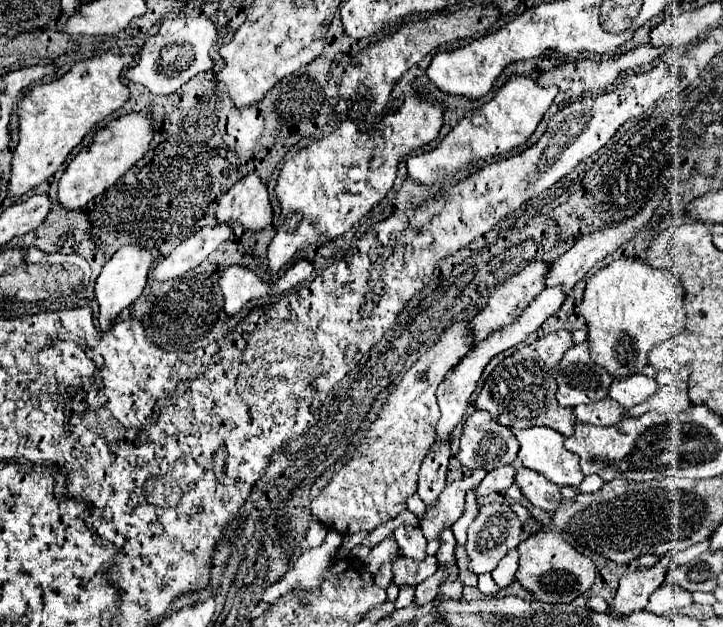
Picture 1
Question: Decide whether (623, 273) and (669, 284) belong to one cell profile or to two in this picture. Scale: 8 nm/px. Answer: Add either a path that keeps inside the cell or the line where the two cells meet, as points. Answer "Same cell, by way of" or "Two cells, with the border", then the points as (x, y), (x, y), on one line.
Same cell, by way of (624, 273)

